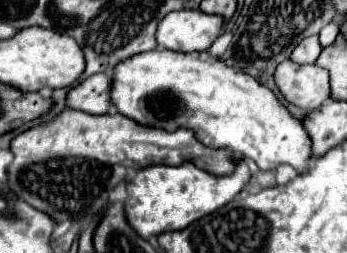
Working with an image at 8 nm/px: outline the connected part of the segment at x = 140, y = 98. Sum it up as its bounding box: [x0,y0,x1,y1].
[112,49,312,175]

